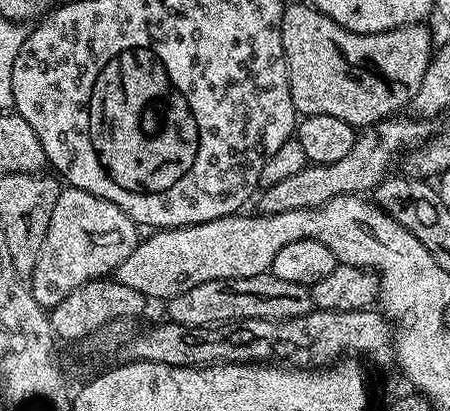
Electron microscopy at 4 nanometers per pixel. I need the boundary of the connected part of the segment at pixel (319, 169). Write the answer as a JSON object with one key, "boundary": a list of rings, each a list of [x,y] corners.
{"boundary":[[[403,118],[381,120],[378,124],[360,131],[356,135],[353,150],[349,150],[349,154],[345,154],[345,158],[339,159],[338,162],[333,162],[332,164],[311,164],[305,170],[301,170],[301,174],[293,174],[293,178],[285,178],[285,182],[277,182],[277,186],[263,188],[257,196],[257,201],[259,200],[258,211],[272,216],[273,214],[281,214],[281,210],[316,208],[325,202],[329,202],[329,198],[333,198],[334,196],[358,196],[370,193],[382,180],[387,179],[389,173],[392,171],[391,163],[399,155],[402,157],[404,154],[410,153],[412,150],[420,147],[432,135],[431,128],[427,125],[430,123],[424,122],[422,119],[399,119]]]}

